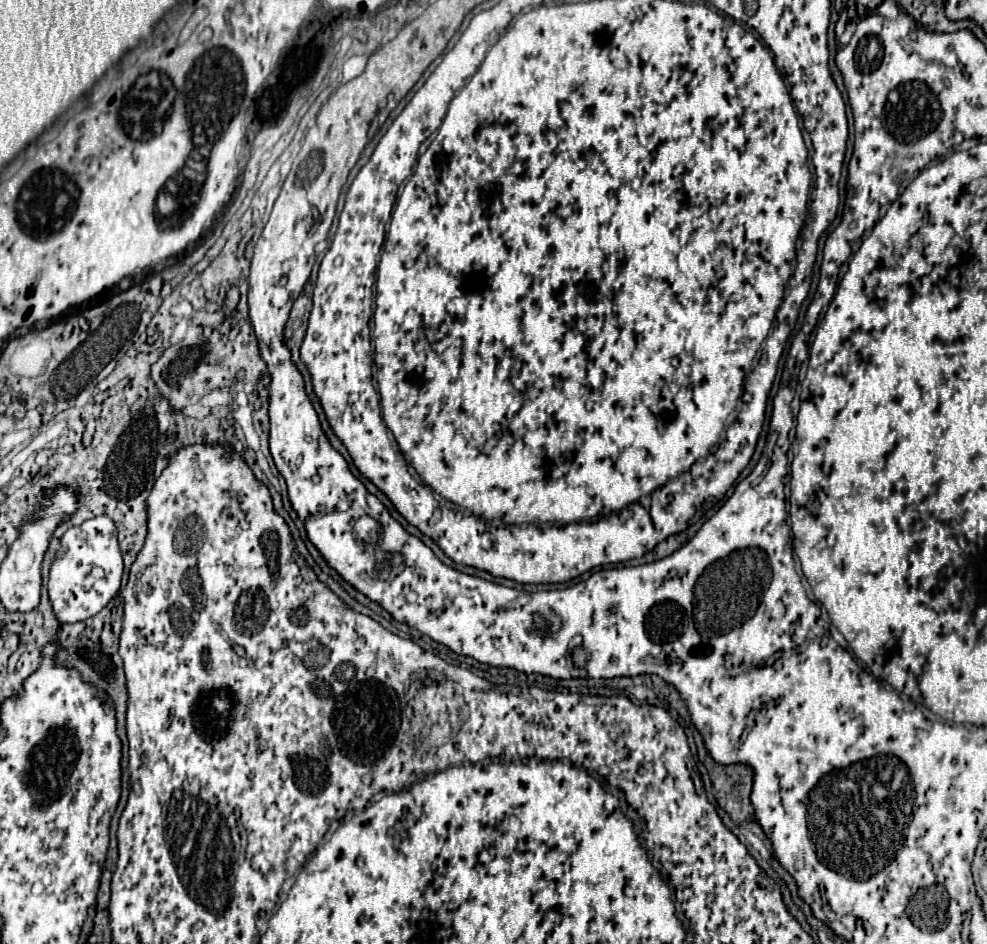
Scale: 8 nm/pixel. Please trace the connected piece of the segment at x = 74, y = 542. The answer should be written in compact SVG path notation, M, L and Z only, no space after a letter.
M95 516L79 526L71 526L49 572L49 600L59 622L75 624L95 616L119 592L123 576L123 560L119 554L117 528L107 516Z

